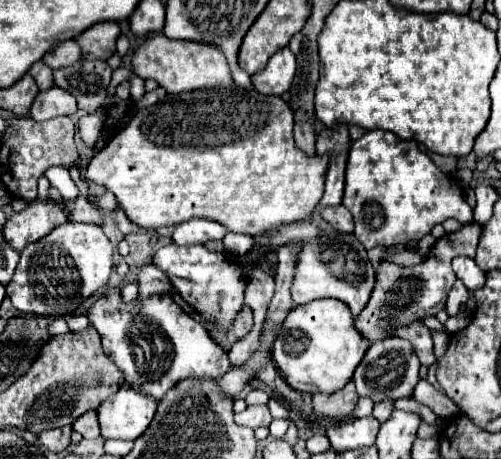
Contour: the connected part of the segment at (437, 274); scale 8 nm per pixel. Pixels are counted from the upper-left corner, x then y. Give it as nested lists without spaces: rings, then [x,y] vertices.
[[[470,222],[470,224],[464,224],[462,230],[442,236],[432,246],[432,250],[430,250],[432,254],[418,266],[404,268],[404,266],[398,266],[392,262],[382,262],[382,266],[376,274],[376,288],[372,292],[372,298],[370,298],[368,306],[362,310],[362,314],[356,318],[356,328],[364,334],[364,338],[370,344],[384,340],[384,338],[392,336],[392,330],[412,324],[416,320],[422,320],[424,316],[430,316],[430,314],[436,314],[438,310],[442,310],[446,304],[448,290],[452,288],[452,284],[456,280],[450,262],[456,254],[474,256],[478,238],[480,238],[480,224]]]

